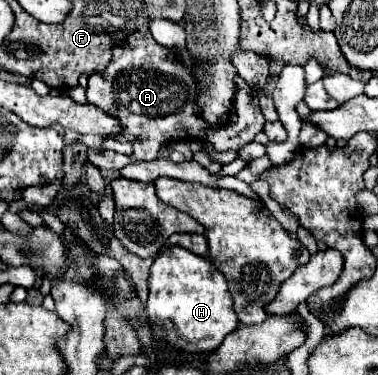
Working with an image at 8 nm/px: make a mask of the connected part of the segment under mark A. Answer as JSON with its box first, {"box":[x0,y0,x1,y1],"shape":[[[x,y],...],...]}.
{"box":[89,25,223,161],"shape":[[[143,25],[143,27],[139,29],[139,33],[129,39],[129,47],[127,47],[127,49],[115,49],[115,55],[113,55],[113,59],[111,59],[111,63],[107,65],[105,71],[99,71],[99,73],[95,73],[95,75],[89,75],[89,103],[95,105],[95,107],[99,107],[99,109],[103,109],[105,113],[117,117],[117,119],[123,123],[123,135],[113,135],[113,139],[117,139],[117,141],[129,141],[129,143],[133,145],[133,155],[137,155],[139,161],[153,161],[153,159],[157,159],[157,155],[159,155],[159,151],[161,151],[161,147],[163,147],[165,143],[173,143],[173,141],[177,141],[177,139],[191,139],[191,137],[193,137],[193,139],[203,139],[203,135],[205,135],[207,129],[223,129],[223,125],[213,127],[213,125],[205,123],[201,117],[195,117],[195,111],[199,113],[199,109],[195,107],[195,81],[191,79],[191,71],[185,69],[185,67],[175,59],[173,53],[165,51],[165,47],[159,45],[159,43],[151,37],[147,25]]]}

